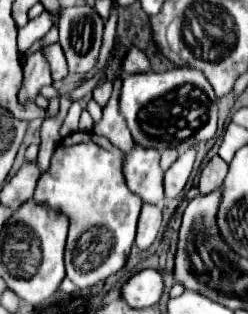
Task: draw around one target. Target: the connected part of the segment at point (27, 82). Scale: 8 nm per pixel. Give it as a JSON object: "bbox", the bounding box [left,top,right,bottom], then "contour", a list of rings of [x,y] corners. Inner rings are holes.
{"bbox":[18,53,52,103],"contour":[[[34,53],[28,61],[26,61],[26,67],[24,67],[24,83],[22,83],[22,89],[18,93],[20,97],[20,103],[28,103],[28,101],[34,101],[38,95],[40,95],[40,89],[44,85],[52,83],[52,77],[50,77],[50,69],[48,69],[48,63],[44,61],[42,53]]]}

